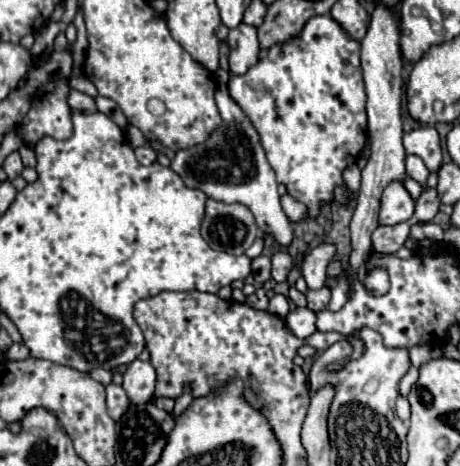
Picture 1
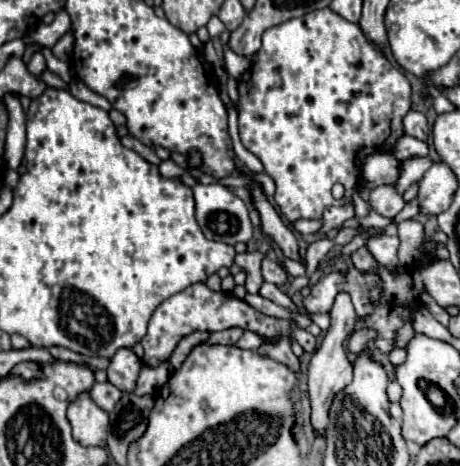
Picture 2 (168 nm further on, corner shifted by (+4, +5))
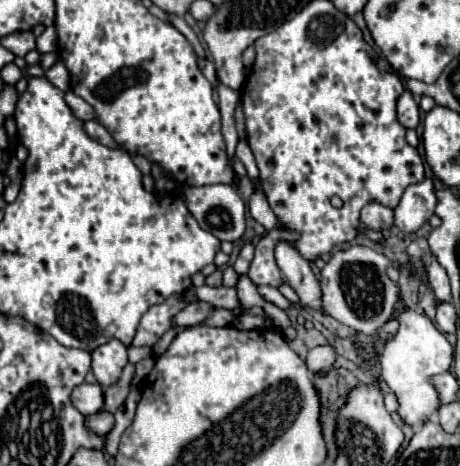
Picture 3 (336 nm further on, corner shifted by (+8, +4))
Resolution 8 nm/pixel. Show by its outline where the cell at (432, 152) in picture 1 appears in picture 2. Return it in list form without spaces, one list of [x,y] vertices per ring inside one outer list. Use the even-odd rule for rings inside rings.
[[[410,110],[404,120],[402,120],[402,128],[408,136],[412,138],[418,138],[422,142],[428,140],[428,134],[430,134],[430,128],[428,128],[428,122],[426,122],[426,116],[422,112],[414,112]]]

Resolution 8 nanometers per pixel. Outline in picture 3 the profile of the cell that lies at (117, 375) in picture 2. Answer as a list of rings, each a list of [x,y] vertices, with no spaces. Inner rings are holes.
[[[112,339],[92,351],[92,373],[102,387],[114,385],[128,363],[126,345]]]

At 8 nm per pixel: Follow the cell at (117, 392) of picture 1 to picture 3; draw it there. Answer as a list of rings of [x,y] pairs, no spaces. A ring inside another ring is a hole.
[[[82,383],[72,391],[72,405],[82,413],[82,415],[92,415],[98,413],[104,407],[104,395],[100,385],[88,385]]]

